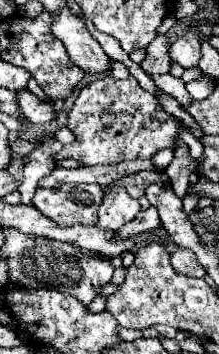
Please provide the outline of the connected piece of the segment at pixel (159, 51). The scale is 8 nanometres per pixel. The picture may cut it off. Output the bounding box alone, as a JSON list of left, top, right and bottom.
[140,34,172,76]

